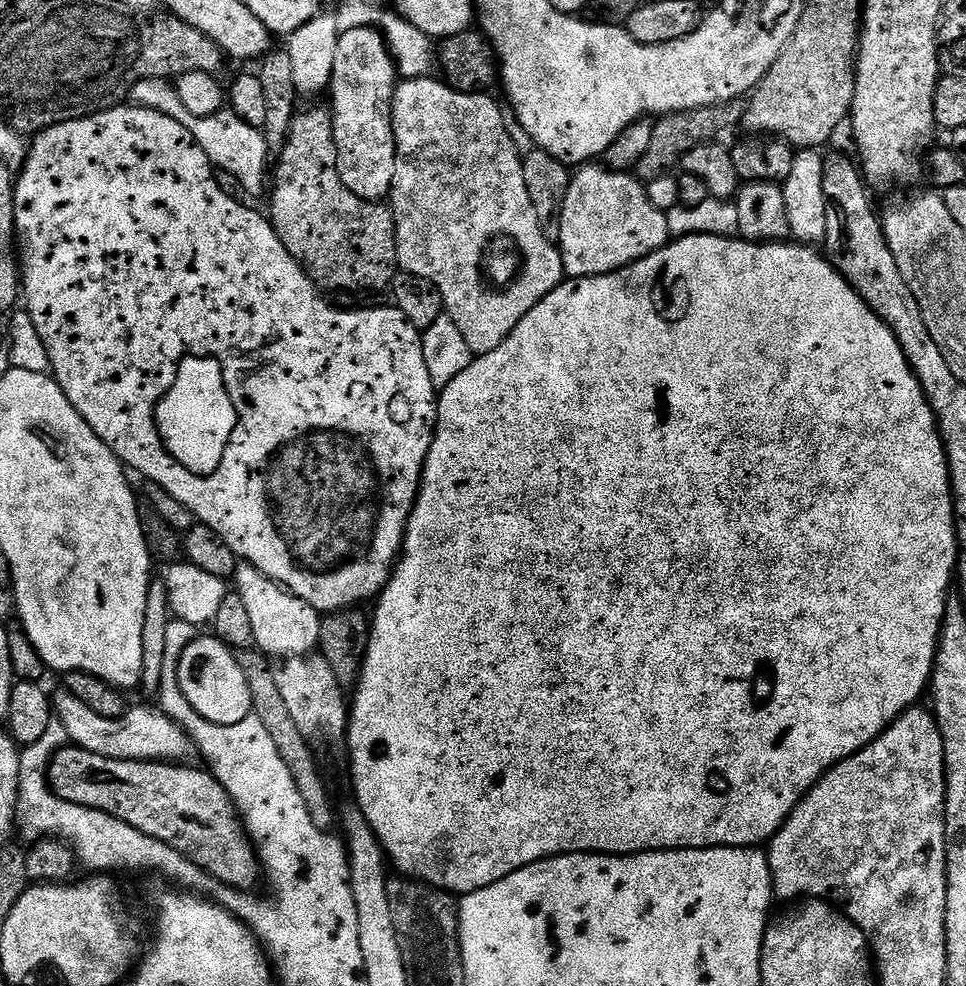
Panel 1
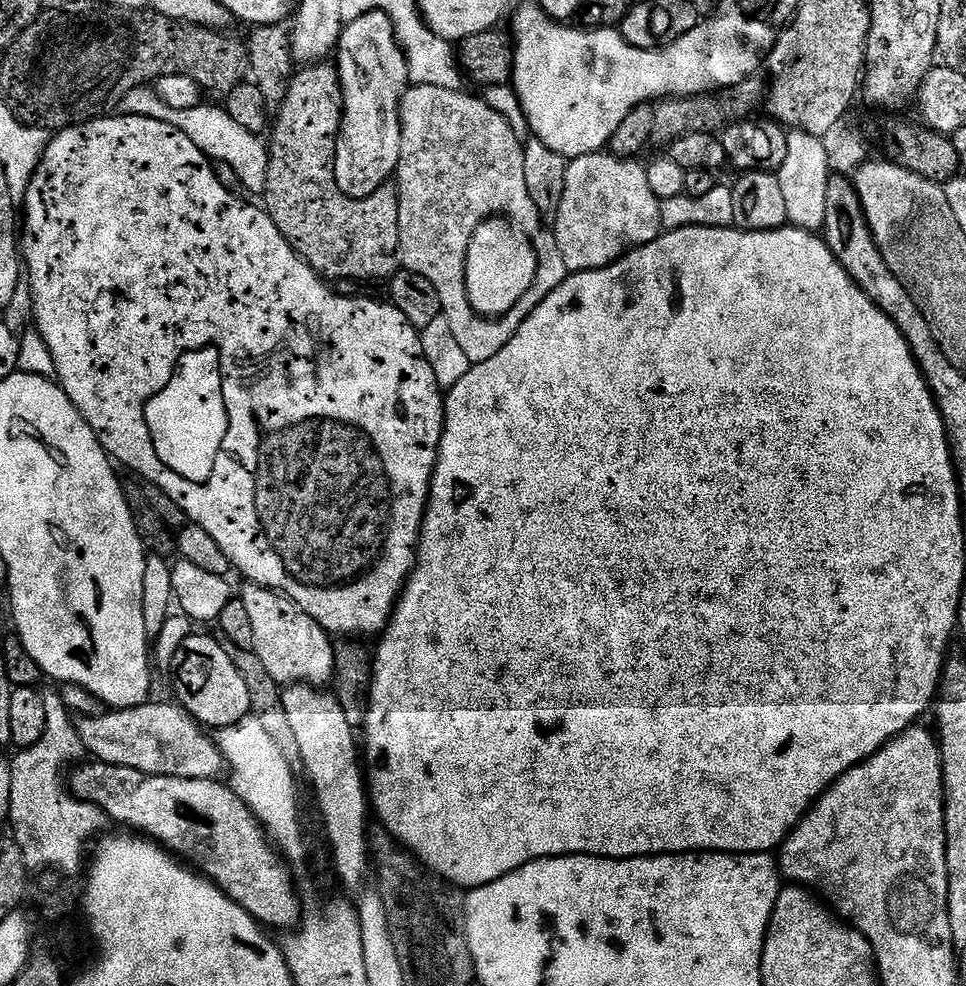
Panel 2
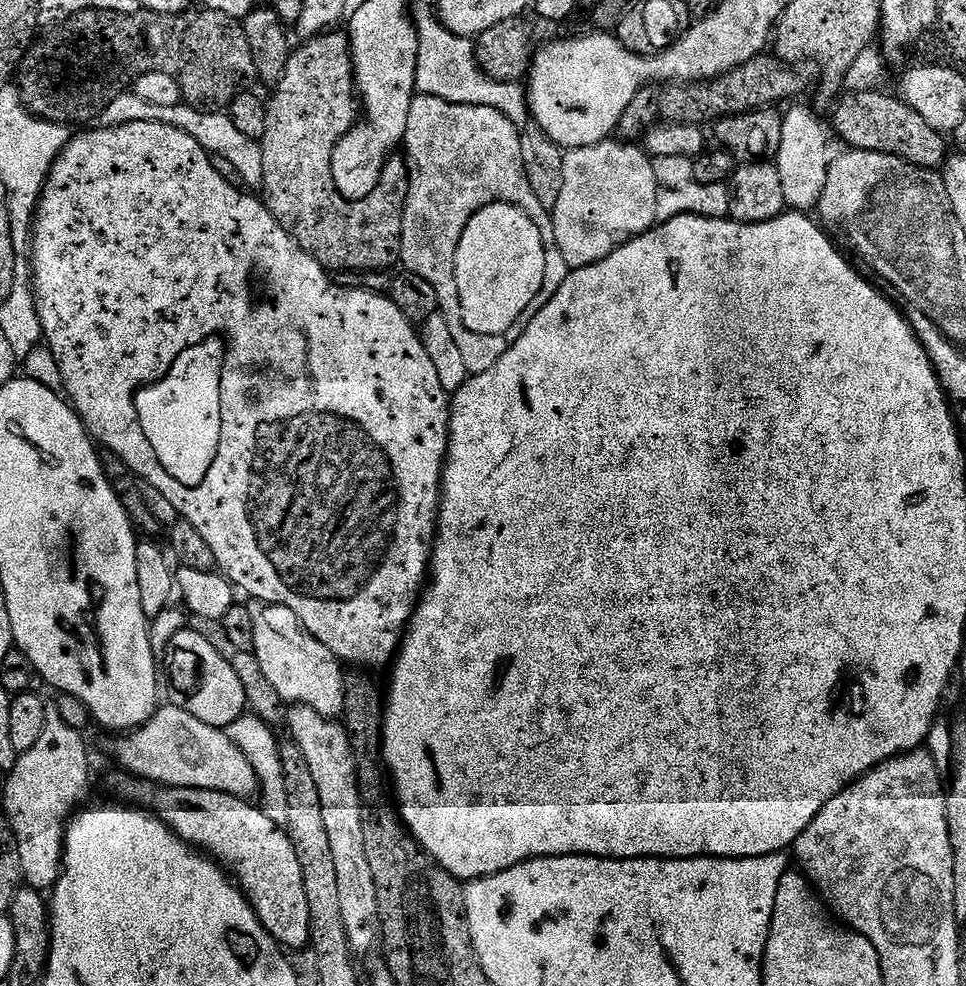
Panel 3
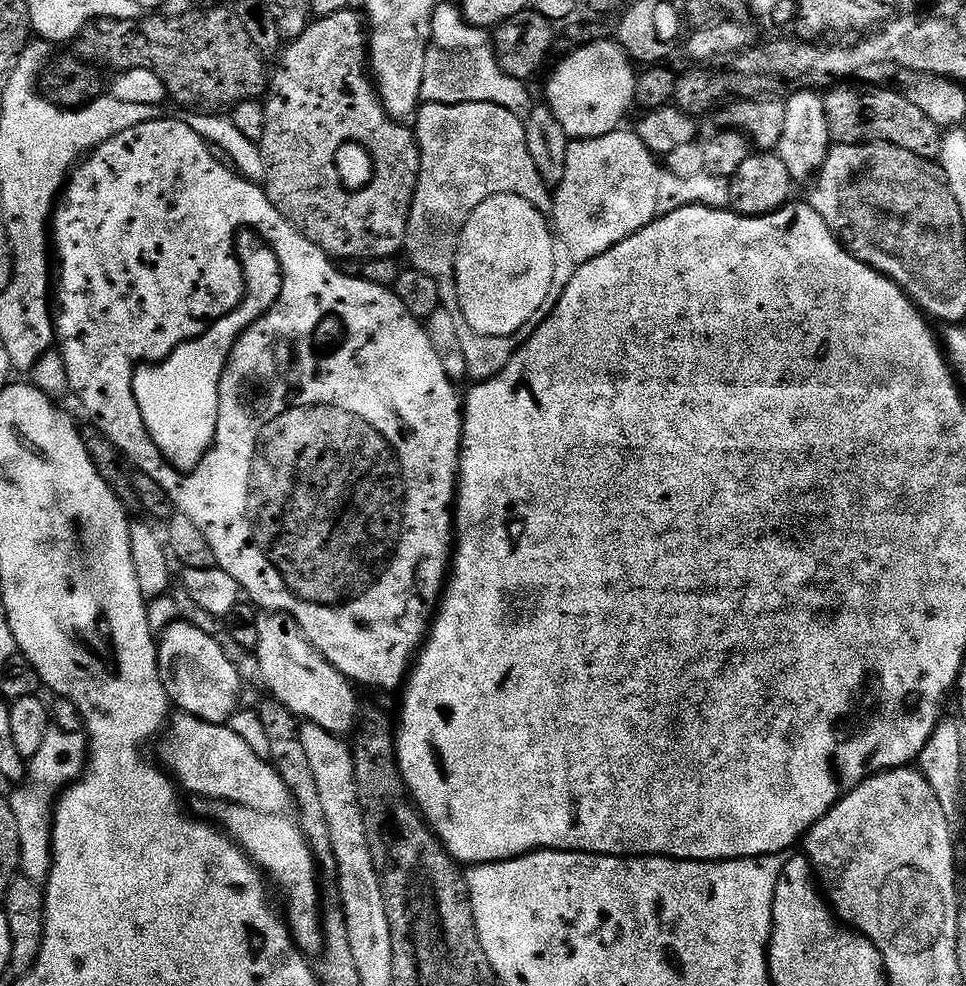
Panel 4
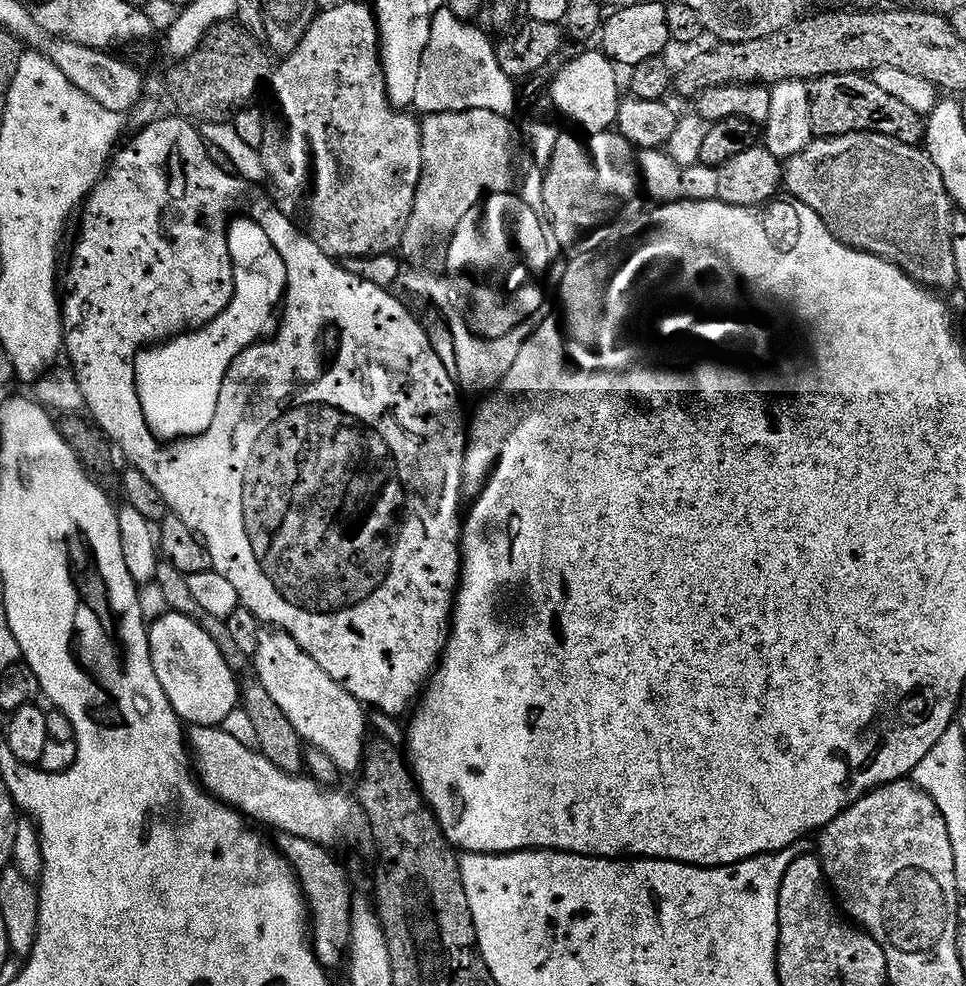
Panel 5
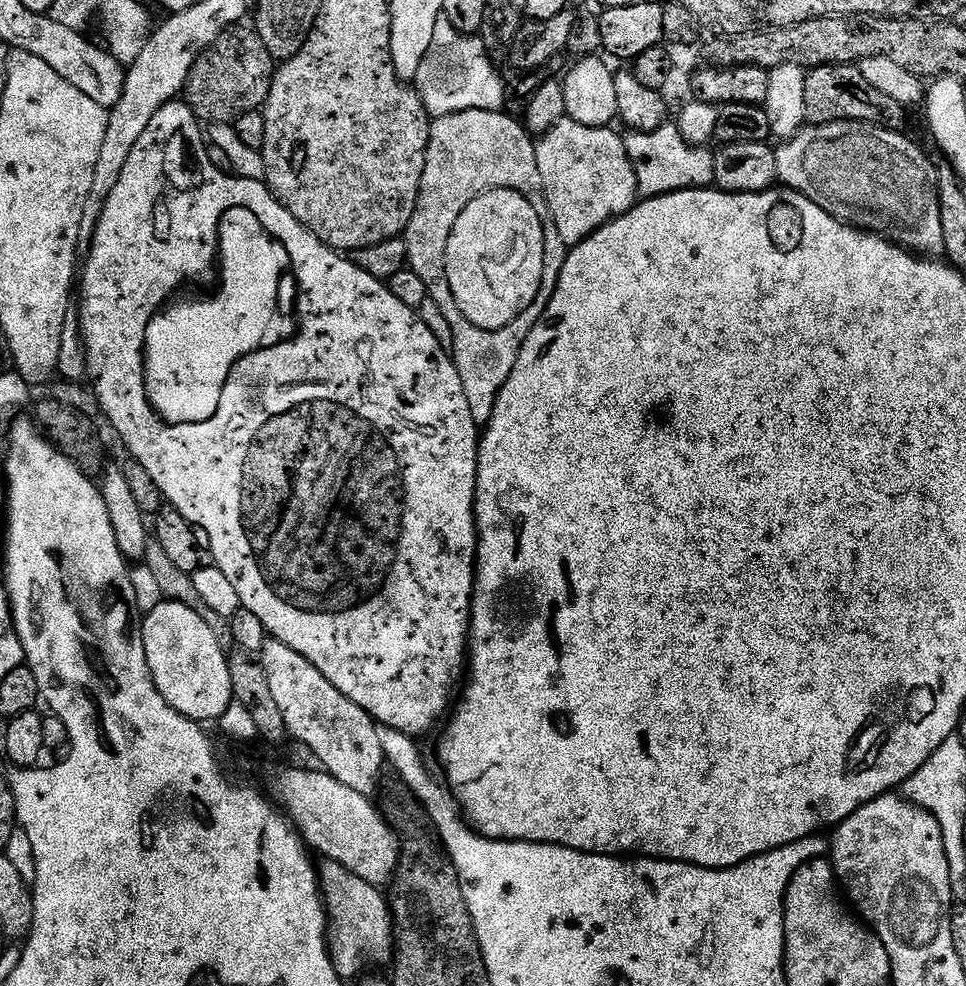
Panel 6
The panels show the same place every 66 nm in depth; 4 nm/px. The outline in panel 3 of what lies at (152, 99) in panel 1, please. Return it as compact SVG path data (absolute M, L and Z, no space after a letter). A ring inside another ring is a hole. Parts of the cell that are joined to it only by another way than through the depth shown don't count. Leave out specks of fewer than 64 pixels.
M129 90L124 92L118 98L114 98L114 102L110 102L110 106L106 106L106 110L98 117L101 125L113 128L119 124L129 124L130 122L162 122L163 124L172 124L178 130L182 130L186 134L190 134L190 138L194 138L206 149L213 157L224 159L223 163L229 168L238 170L241 181L249 189L259 189L264 183L264 175L262 174L262 150L259 143L250 138L246 138L246 134L241 134L234 126L234 122L228 120L224 114L188 114L192 116L180 116L182 114L180 108L159 108L158 106L150 106L150 102L142 102L142 98L136 96L135 91Z

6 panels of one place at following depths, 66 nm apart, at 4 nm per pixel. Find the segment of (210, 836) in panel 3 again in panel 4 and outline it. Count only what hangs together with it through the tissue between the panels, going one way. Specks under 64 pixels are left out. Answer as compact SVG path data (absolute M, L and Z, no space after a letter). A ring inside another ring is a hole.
M200 798L195 803L197 817L227 832L229 838L252 859L252 863L264 873L274 888L276 883L276 888L284 899L283 911L286 913L286 923L292 940L296 943L296 949L305 958L312 958L312 955L315 957L324 946L321 917L318 915L322 904L322 880L318 875L315 854L311 852L311 846L308 845L297 821L292 818L284 820L288 818L283 815L262 814L246 806L228 804L225 800Z

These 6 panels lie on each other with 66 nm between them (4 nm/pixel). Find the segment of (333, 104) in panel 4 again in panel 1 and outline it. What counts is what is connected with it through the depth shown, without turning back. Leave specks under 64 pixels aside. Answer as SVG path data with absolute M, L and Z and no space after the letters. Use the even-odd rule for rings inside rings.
M327 107L324 108L308 108L297 111L292 118L292 125L288 131L288 137L284 143L284 149L278 153L277 162L274 164L274 175L270 180L270 196L272 192L272 212L270 211L270 219L272 221L272 229L278 234L278 238L282 242L282 246L286 246L286 250L290 250L290 254L304 268L304 273L309 276L312 283L320 289L321 293L328 292L352 292L351 294L359 294L362 292L370 292L380 294L380 291L387 289L391 285L392 280L396 277L398 271L398 250L396 249L396 223L394 222L394 214L391 207L387 203L377 202L374 200L363 200L354 195L350 190L346 190L346 186L342 182L342 178L338 174L338 150L334 146L334 130L332 129L332 113Z

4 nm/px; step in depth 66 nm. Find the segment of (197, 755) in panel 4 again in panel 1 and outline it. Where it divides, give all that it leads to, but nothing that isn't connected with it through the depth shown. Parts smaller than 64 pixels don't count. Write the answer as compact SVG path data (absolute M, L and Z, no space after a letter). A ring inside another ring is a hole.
M61 690L60 693L55 693L54 696L55 719L60 720L62 726L66 726L66 734L69 741L77 748L85 748L86 750L90 750L90 754L102 754L102 758L114 758L115 760L187 761L187 756L193 755L194 752L192 740L188 736L188 733L172 717L164 715L163 712L157 710L155 707L152 708L129 707L119 720L115 720L114 718L106 718L102 714L90 710L90 706L86 706L86 702L82 702L82 698L78 698L70 691Z

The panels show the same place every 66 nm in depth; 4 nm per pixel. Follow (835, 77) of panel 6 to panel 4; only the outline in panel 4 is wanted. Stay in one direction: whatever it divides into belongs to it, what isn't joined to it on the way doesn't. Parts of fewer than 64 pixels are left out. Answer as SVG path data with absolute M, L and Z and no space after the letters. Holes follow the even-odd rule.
M840 82L823 93L824 114L829 137L836 144L869 144L890 142L890 146L902 146L910 154L937 155L942 132L926 113L914 106L900 90L891 92L888 88L871 88L860 82Z

